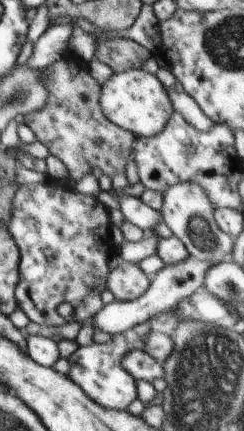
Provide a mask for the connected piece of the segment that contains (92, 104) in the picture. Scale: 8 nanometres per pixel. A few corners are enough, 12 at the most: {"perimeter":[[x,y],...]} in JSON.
{"perimeter":[[61,58],[25,115],[76,182],[125,173],[137,139],[104,118],[87,65]]}

